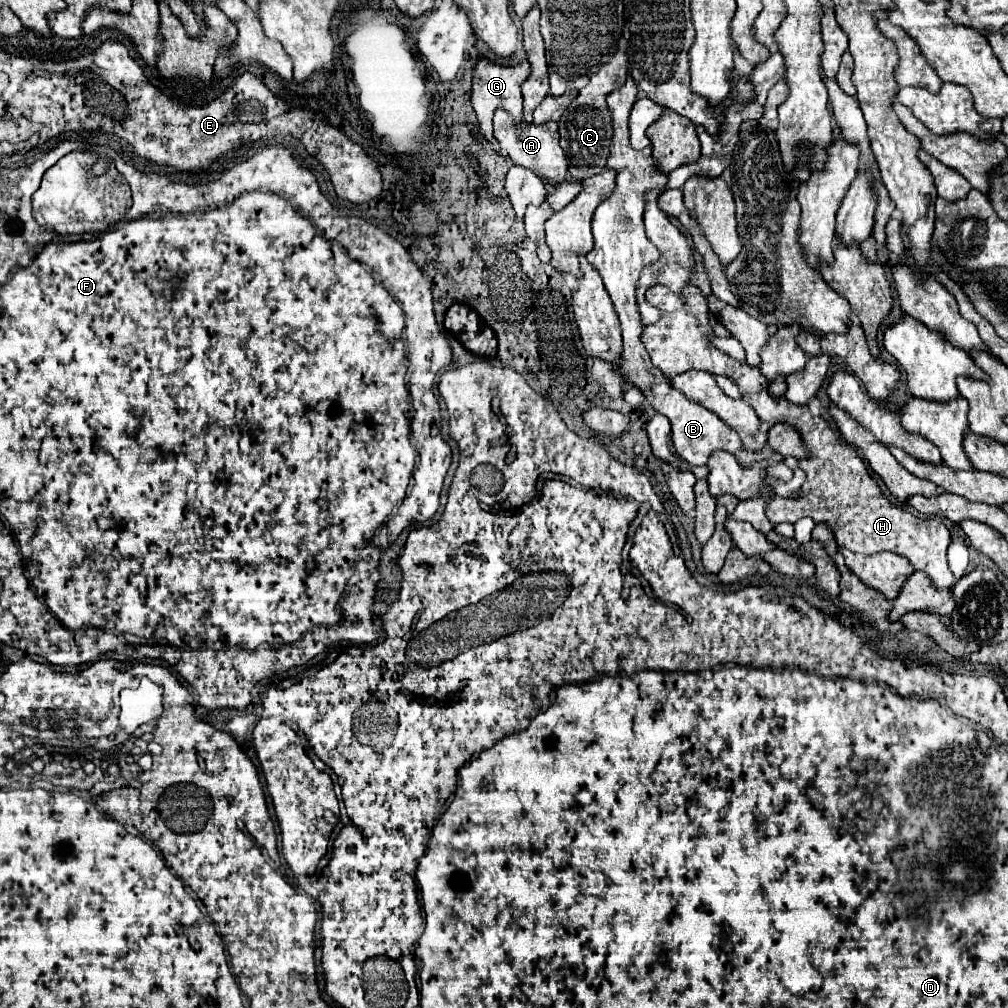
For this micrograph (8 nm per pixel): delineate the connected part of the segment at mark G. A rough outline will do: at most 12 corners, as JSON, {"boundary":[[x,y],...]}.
{"boundary":[[478,59],[472,107],[482,135],[492,135],[492,115],[502,107],[522,117],[520,85],[530,75],[526,61],[500,65]]}

